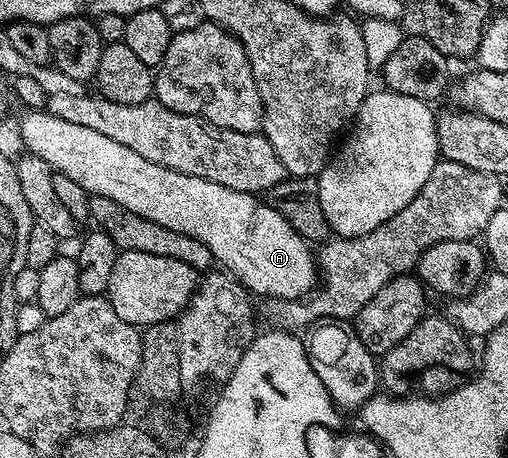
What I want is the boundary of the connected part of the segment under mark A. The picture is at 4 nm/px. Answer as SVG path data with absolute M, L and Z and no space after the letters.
M29 110L24 114L21 140L30 153L47 162L54 172L62 172L67 174L67 178L79 182L86 192L111 198L111 202L119 202L119 206L127 206L127 210L139 214L139 218L151 218L151 222L159 222L159 226L167 226L167 230L179 230L183 234L191 234L191 238L199 238L199 242L211 250L214 261L244 288L248 288L254 297L300 300L318 287L319 265L314 249L309 249L312 247L286 222L283 214L265 203L260 195L231 190L227 186L219 186L219 182L159 166L143 158L143 154L135 154L135 150L123 146L123 142L115 142L115 138L107 138L107 134L99 134L99 130L87 130L87 126L63 122L47 110Z

